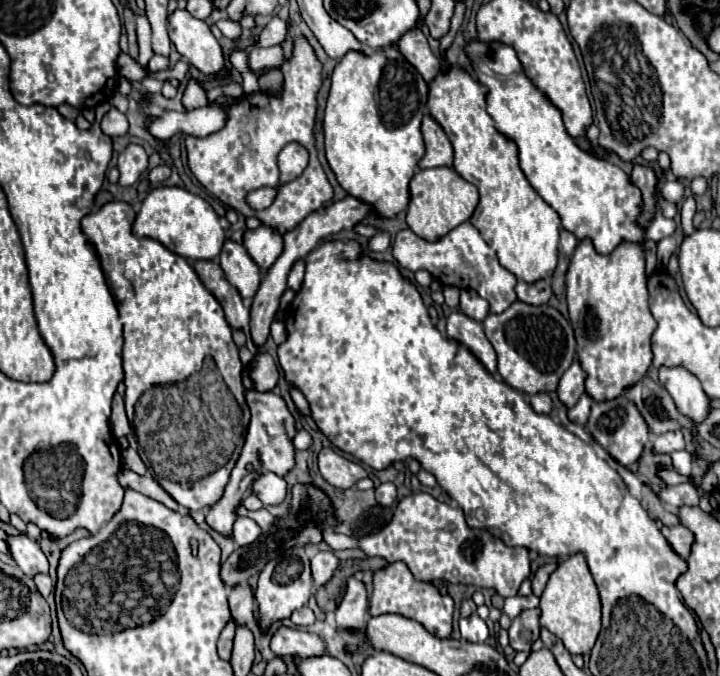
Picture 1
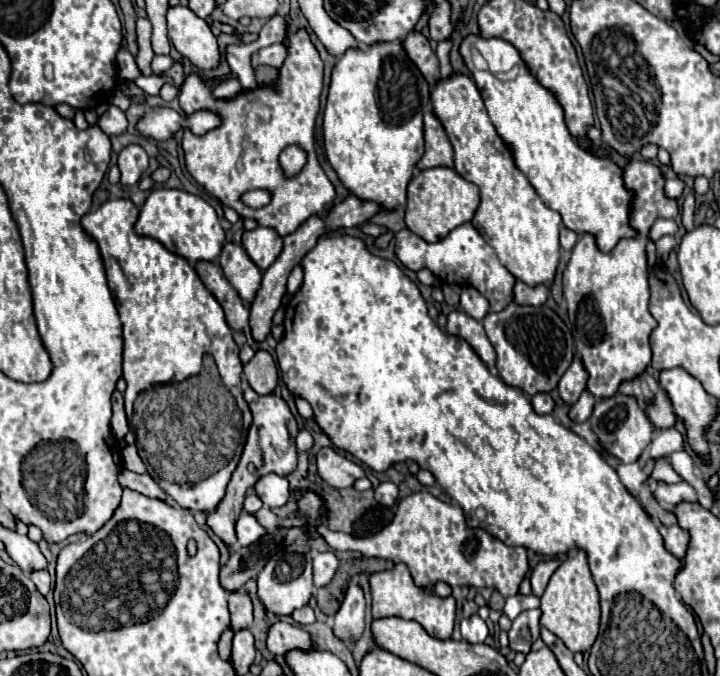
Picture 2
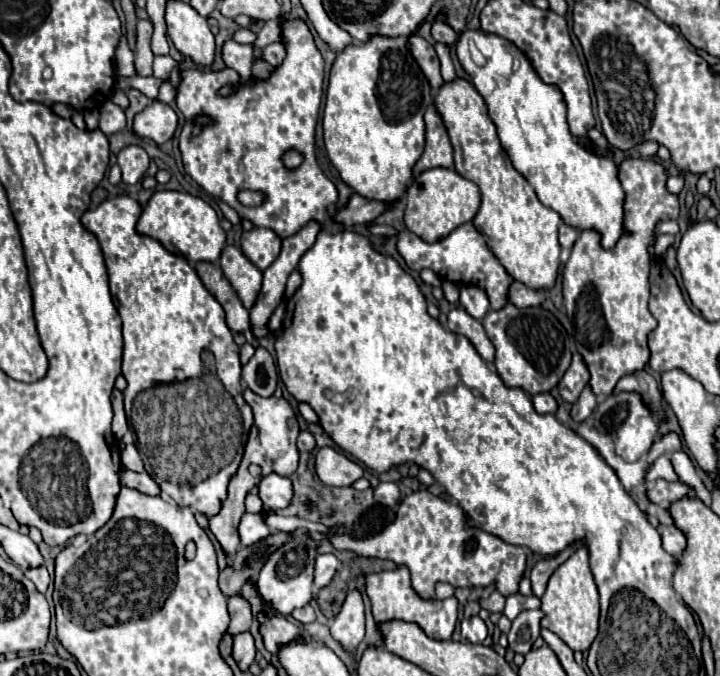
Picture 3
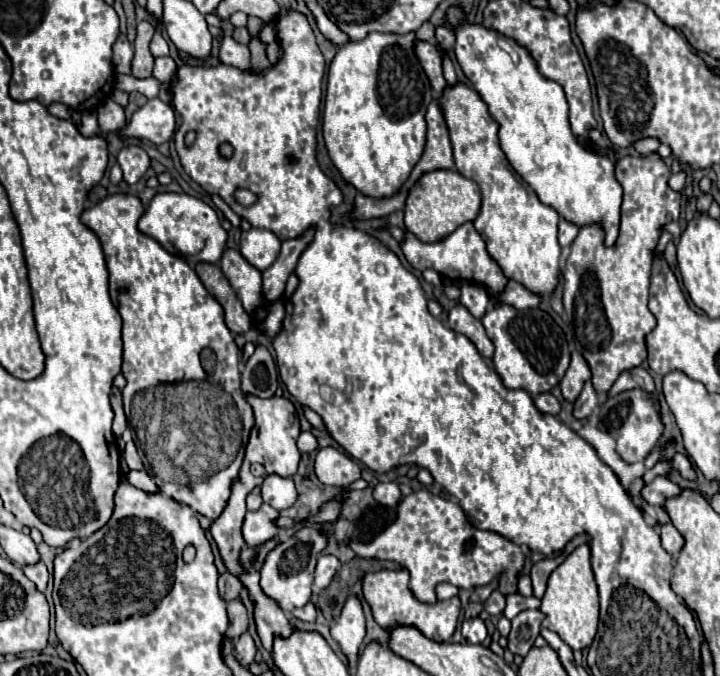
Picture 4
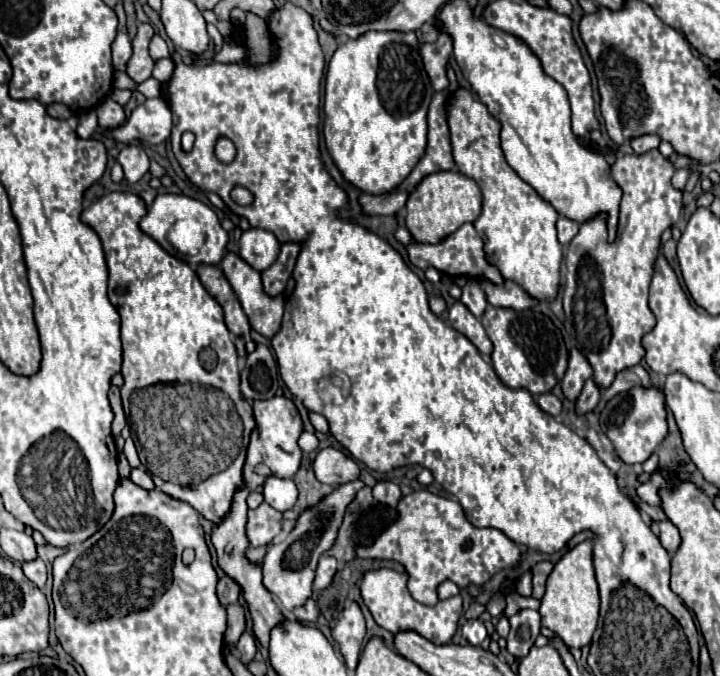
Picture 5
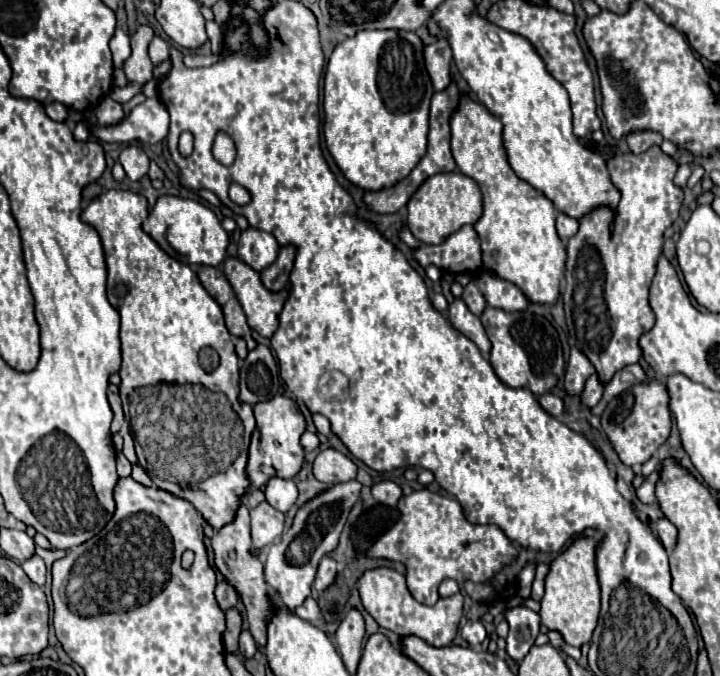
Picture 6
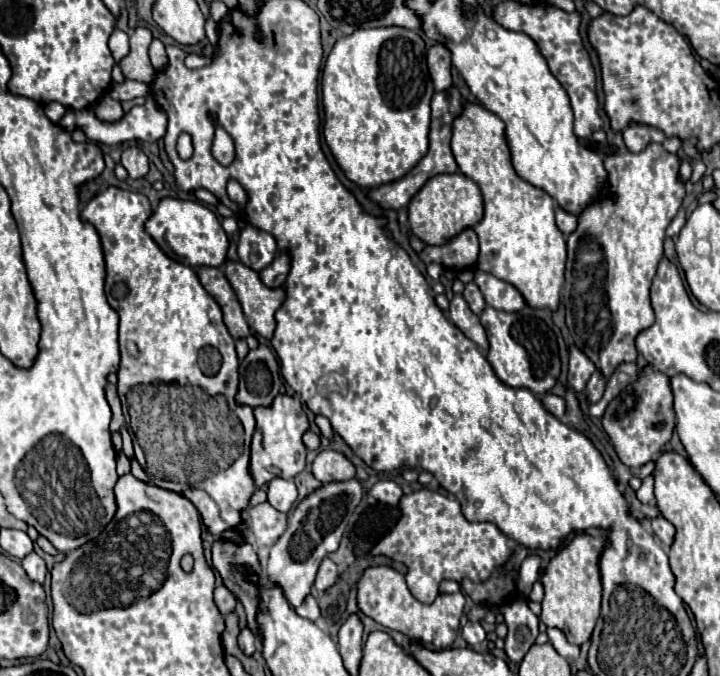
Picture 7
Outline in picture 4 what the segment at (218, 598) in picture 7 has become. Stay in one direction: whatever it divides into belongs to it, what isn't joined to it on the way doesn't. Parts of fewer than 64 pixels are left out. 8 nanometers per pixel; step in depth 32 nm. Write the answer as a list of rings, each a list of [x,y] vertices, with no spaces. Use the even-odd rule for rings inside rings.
[[[224,572],[224,574],[218,578],[218,592],[220,592],[220,596],[222,596],[226,602],[236,600],[238,594],[240,594],[240,590],[242,590],[242,582],[240,582],[236,576],[232,576],[230,572]]]

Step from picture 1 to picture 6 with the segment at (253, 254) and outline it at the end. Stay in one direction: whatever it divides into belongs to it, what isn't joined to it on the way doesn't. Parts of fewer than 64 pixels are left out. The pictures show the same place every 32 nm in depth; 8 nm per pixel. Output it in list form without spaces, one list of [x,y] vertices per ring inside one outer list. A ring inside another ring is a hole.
[[[246,228],[240,236],[238,256],[242,262],[252,266],[254,270],[264,270],[278,256],[278,242],[268,232],[260,232],[256,228]]]

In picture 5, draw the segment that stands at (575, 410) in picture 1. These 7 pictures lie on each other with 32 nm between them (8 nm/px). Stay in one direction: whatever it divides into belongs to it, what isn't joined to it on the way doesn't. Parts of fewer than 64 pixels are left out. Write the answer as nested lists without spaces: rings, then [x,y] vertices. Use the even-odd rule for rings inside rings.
[[[588,378],[588,382],[586,382],[584,388],[582,388],[582,394],[578,396],[578,402],[576,402],[578,414],[592,412],[592,410],[596,408],[596,404],[600,402],[600,394],[602,394],[602,388],[596,386],[594,378]]]

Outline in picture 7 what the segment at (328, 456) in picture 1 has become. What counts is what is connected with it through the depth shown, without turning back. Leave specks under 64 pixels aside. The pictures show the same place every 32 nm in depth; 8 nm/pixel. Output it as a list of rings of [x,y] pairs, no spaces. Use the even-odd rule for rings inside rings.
[[[322,450],[314,458],[312,474],[322,484],[328,484],[328,482],[338,482],[338,480],[350,480],[356,474],[356,468],[340,452],[336,452],[336,450]]]

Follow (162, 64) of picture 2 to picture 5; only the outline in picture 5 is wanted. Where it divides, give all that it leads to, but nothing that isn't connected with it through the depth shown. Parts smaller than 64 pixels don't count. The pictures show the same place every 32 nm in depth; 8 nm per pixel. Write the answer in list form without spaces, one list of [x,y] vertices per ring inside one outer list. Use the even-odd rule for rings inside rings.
[[[164,58],[164,60],[158,60],[156,62],[156,72],[154,72],[154,78],[160,80],[160,82],[166,82],[170,78],[174,70],[174,62],[170,58]]]

